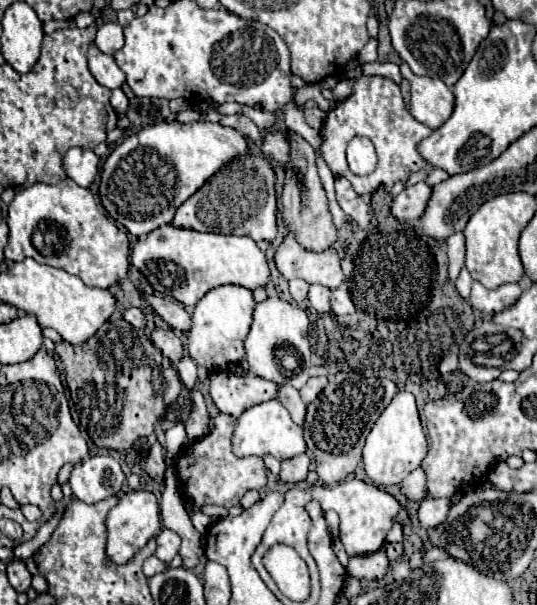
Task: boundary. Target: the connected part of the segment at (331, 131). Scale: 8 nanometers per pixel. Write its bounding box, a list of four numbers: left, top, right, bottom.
[322,76,432,196]

